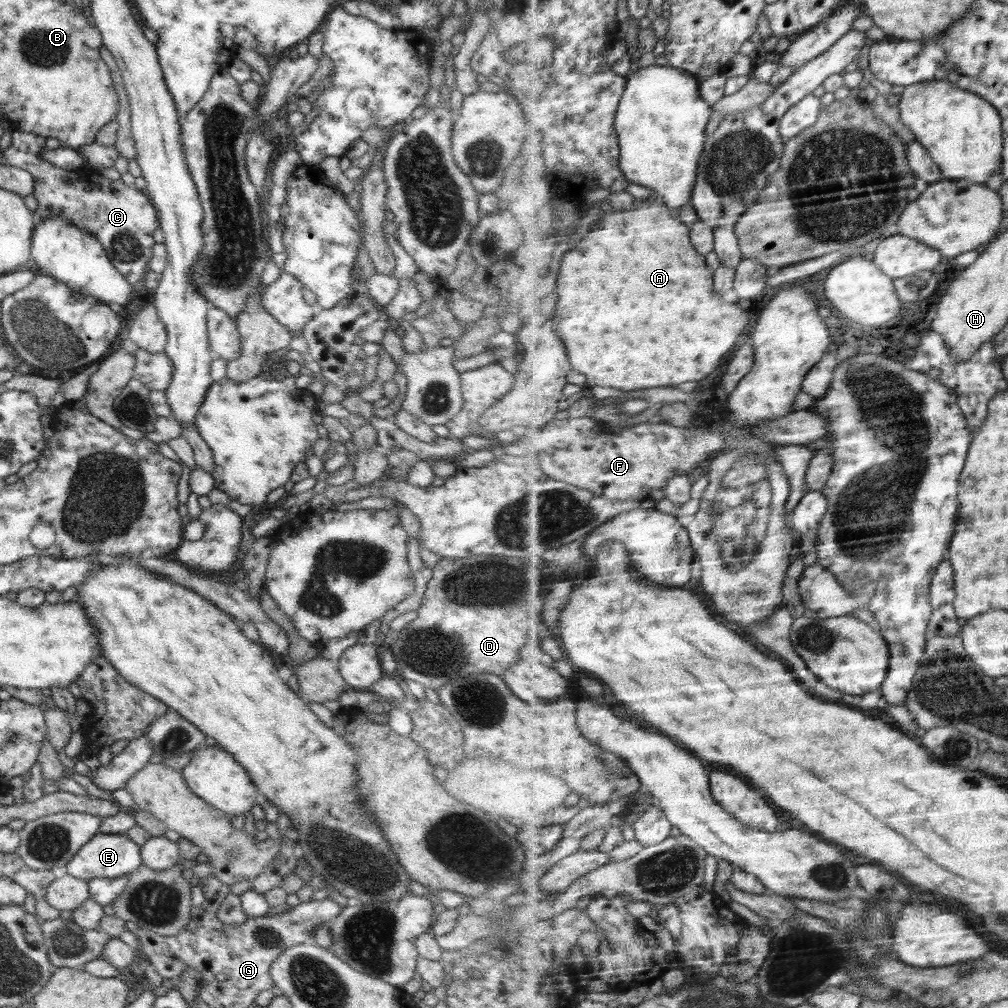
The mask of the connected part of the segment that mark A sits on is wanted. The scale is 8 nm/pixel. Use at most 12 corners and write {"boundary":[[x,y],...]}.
{"boundary":[[657,195],[545,266],[592,387],[704,380],[751,333]]}

